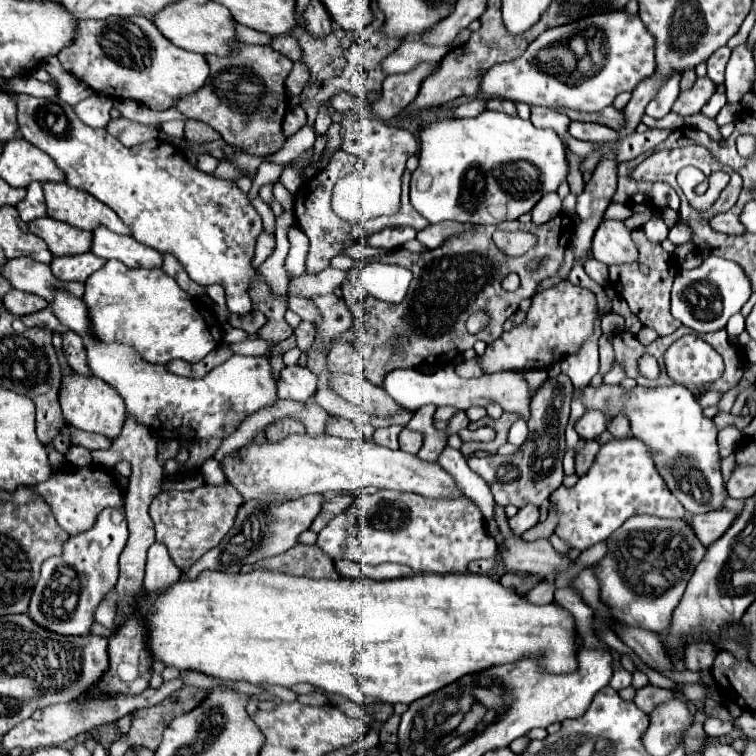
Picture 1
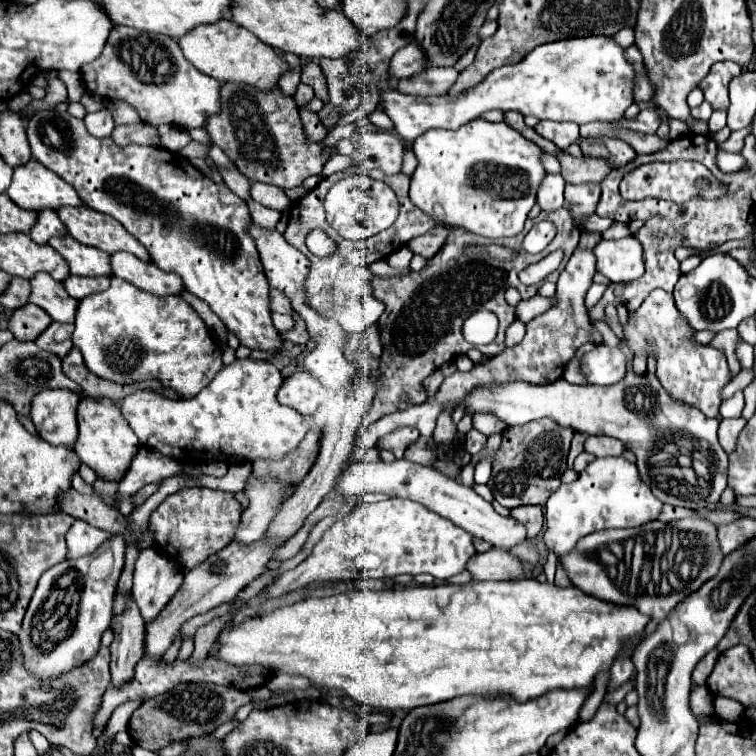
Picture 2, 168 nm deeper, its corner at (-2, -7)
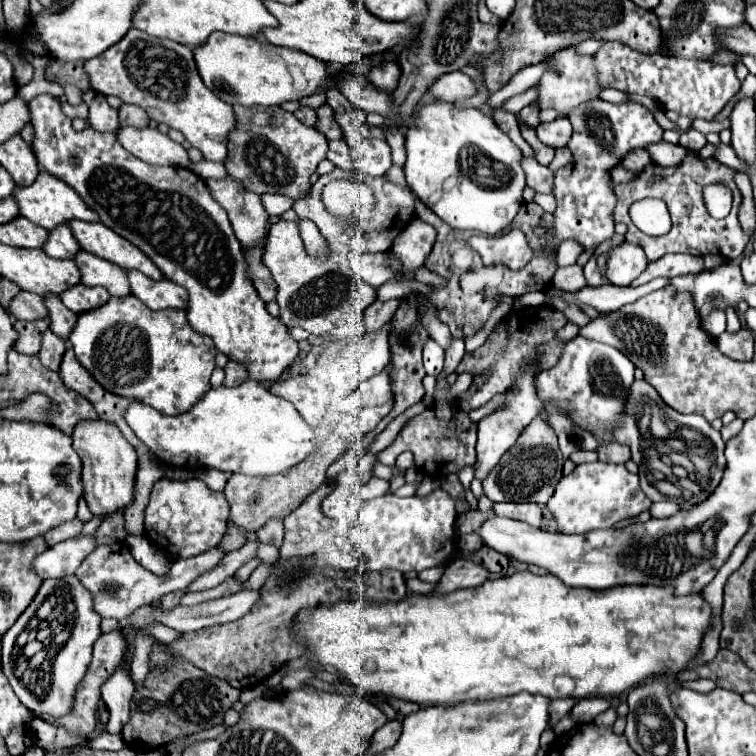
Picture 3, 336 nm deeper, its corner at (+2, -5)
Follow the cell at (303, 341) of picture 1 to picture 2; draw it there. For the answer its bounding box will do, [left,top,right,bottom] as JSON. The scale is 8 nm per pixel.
[280,313,310,345]

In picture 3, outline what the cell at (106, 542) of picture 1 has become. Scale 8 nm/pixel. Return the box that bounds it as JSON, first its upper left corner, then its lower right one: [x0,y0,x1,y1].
[2,575,102,717]

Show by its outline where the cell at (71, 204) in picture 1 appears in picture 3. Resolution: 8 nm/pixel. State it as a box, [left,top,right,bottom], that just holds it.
[68,219,162,279]

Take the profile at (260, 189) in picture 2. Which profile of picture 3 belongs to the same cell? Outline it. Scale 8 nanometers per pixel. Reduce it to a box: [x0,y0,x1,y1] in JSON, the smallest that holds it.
[190,161,228,181]

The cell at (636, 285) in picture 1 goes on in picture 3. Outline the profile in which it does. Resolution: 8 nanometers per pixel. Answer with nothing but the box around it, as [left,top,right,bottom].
[612,151,750,263]

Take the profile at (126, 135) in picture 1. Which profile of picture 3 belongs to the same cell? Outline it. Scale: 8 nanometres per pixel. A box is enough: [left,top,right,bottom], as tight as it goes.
[118,103,148,129]

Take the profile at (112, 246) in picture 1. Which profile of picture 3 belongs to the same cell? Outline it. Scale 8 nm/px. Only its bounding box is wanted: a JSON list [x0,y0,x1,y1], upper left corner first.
[124,269,188,311]

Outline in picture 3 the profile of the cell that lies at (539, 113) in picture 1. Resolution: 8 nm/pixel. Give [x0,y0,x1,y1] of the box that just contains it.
[536,119,572,149]

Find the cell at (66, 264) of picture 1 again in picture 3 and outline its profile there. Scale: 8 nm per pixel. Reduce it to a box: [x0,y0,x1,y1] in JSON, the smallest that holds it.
[60,283,110,313]

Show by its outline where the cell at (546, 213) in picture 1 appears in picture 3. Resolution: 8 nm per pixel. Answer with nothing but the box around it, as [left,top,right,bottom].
[524,157,554,193]

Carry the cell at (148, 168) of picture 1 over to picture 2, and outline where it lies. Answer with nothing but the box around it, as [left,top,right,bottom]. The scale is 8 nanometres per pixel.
[26,111,284,351]

